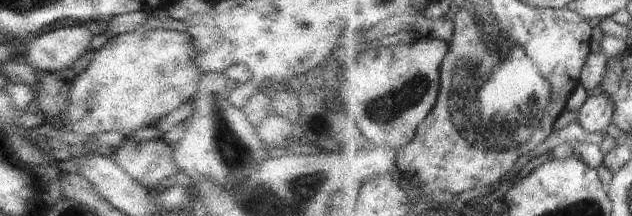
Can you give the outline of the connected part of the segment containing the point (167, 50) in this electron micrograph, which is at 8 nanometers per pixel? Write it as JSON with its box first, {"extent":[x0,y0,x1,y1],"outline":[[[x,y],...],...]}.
{"extent":[65,27,201,137],"outline":[[[144,27],[108,38],[102,48],[94,51],[88,68],[83,73],[72,76],[73,86],[65,119],[66,131],[86,135],[118,131],[127,137],[144,127],[156,128],[162,117],[178,109],[182,103],[194,99],[201,80],[201,71],[197,69],[194,59],[195,51],[191,35],[178,30],[145,30]]]}

